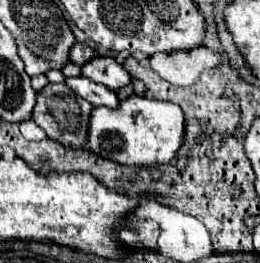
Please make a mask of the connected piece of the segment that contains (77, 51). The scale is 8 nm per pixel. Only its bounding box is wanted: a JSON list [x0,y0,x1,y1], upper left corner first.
[70,42,96,66]

